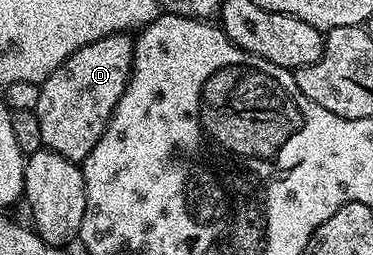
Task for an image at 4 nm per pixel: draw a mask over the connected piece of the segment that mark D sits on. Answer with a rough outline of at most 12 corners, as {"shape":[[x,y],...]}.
{"shape":[[133,39],[71,53],[41,84],[44,146],[75,164],[103,137]]}

